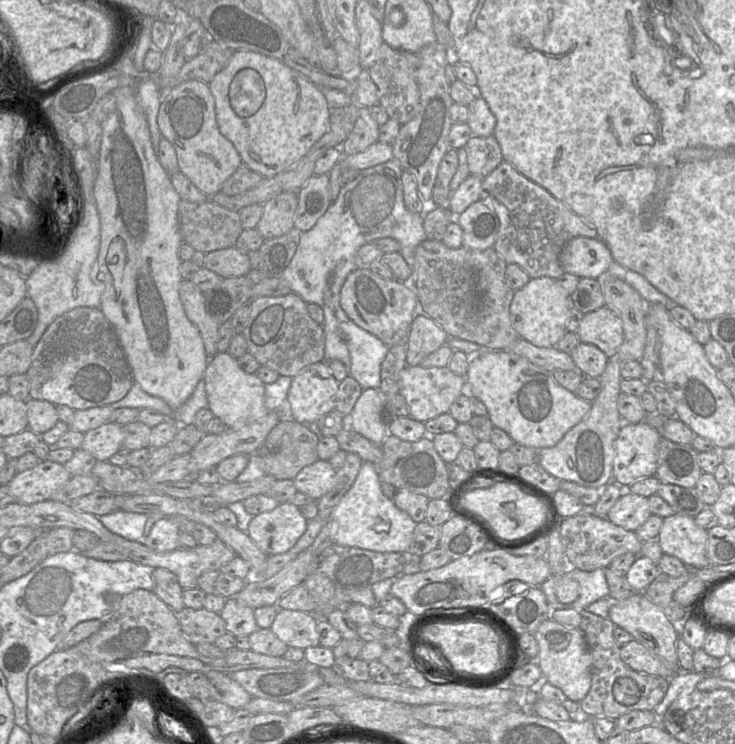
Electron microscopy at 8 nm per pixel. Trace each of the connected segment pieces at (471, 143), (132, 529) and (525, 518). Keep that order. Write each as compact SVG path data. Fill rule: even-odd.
M494 135L471 136L464 147L470 174L485 177L503 161L501 148Z
M119 509L109 514L96 516L112 533L130 541L142 542L144 527L148 519L147 514Z
M497 483L465 491L458 496L456 506L462 511L480 517L495 536L502 540L526 535L544 521L546 514L546 507L541 500L524 493L511 483Z

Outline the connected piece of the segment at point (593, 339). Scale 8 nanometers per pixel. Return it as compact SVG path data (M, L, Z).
M605 305L584 314L575 332L580 342L597 346L608 358L623 342L622 320Z

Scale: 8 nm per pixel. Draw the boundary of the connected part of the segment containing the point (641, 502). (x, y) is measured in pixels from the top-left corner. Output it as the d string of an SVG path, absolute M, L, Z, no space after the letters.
M624 490L607 514L607 519L626 530L635 531L652 515L649 497Z

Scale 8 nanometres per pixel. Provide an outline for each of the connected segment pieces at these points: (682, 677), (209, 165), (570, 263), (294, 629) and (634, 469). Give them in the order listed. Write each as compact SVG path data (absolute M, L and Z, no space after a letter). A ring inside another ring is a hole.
M678 671L669 679L669 687L663 700L654 709L657 724L662 726L662 718L669 706L679 697L692 693L697 684L714 673L697 673L694 671Z
M188 80L162 91L157 123L160 134L175 149L179 171L207 197L218 193L242 160L234 145L219 131L215 100L209 83Z
M575 237L563 248L560 263L565 272L579 278L595 278L613 261L610 250L599 238Z
M278 609L270 629L288 647L306 649L319 645L318 621L311 613Z
M646 422L624 423L615 440L612 481L626 489L639 479L655 476L661 437L660 432Z

